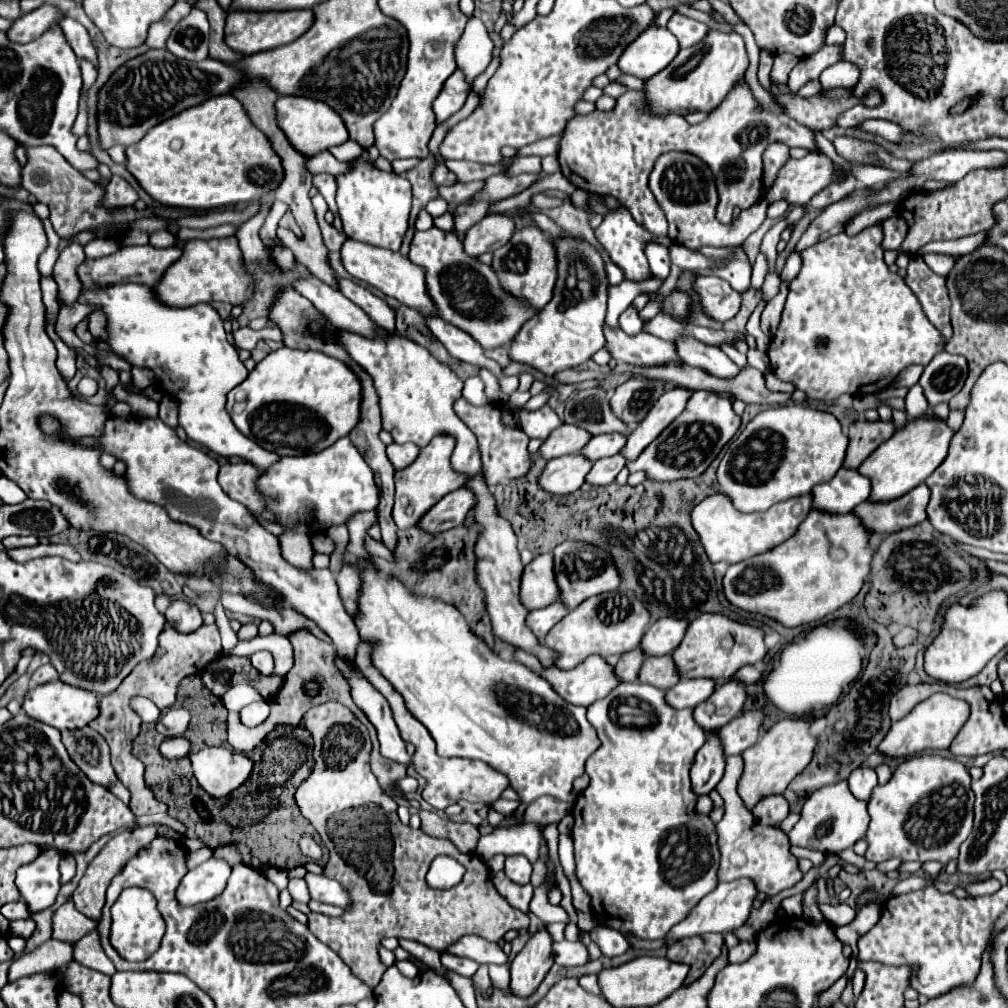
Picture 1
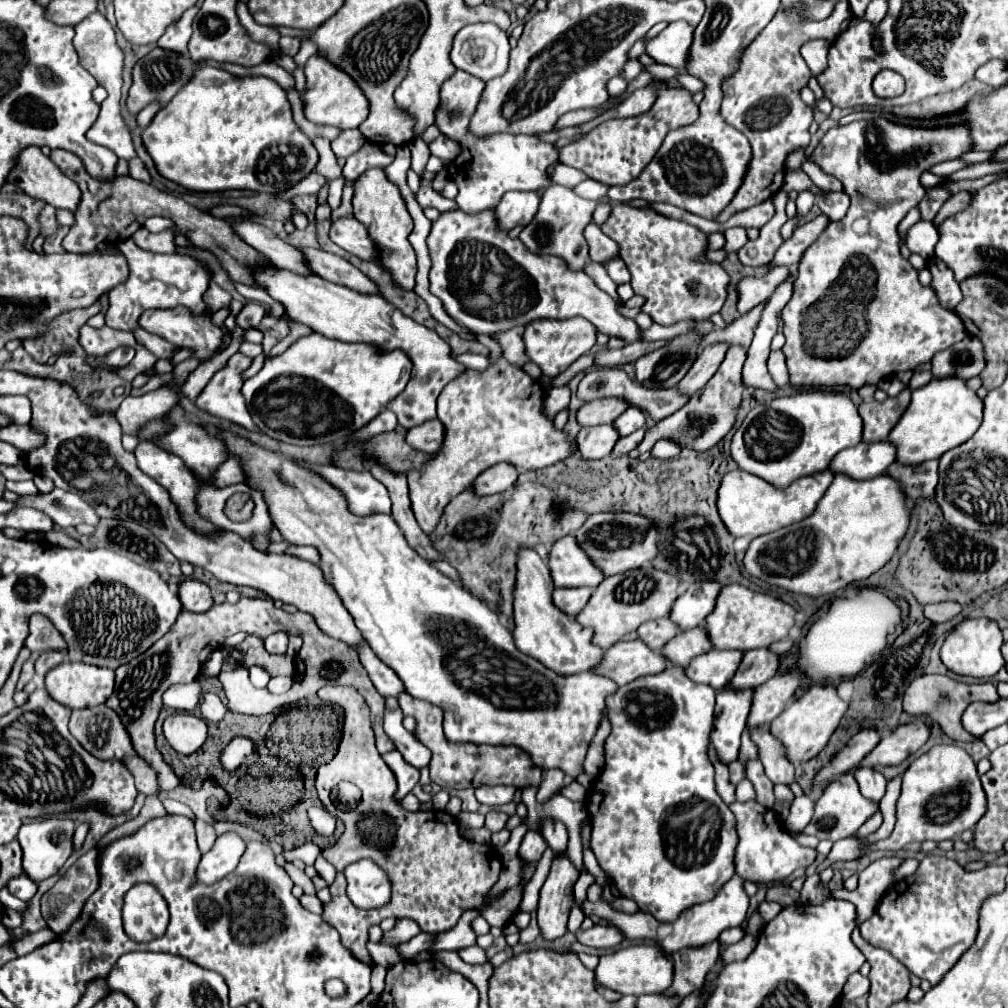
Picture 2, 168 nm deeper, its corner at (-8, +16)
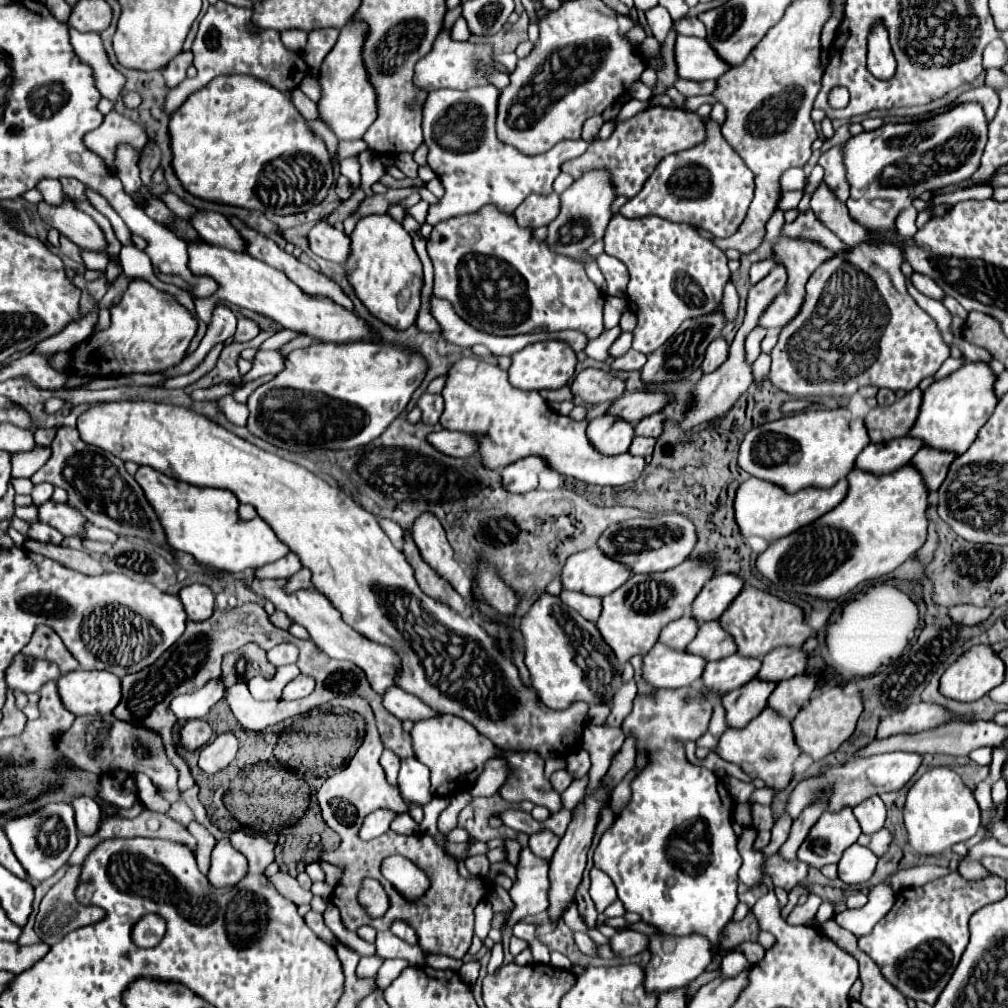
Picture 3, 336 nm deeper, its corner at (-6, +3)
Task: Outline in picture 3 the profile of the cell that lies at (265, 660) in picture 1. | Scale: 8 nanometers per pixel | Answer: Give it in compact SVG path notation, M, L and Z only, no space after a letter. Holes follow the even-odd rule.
M281 643L277 647L273 647L271 651L267 651L267 659L271 665L281 667L281 665L289 665L295 663L299 657L299 649L293 643Z

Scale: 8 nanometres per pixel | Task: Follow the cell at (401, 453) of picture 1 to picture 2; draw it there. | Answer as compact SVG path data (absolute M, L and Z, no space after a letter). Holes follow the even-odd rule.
M439 418L427 420L407 432L407 442L421 452L439 452L445 438L445 426Z

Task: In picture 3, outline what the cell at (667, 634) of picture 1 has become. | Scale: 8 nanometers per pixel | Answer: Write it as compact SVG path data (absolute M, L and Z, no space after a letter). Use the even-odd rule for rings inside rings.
M731 573L715 575L711 581L705 583L701 593L691 603L691 617L695 617L695 621L699 623L719 619L741 589L743 581L737 575L735 577L731 577Z

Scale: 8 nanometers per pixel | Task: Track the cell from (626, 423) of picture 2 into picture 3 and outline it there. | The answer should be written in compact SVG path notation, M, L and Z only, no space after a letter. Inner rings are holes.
M661 413L645 417L643 421L635 423L635 435L637 437L659 437L661 435L661 423L663 423Z

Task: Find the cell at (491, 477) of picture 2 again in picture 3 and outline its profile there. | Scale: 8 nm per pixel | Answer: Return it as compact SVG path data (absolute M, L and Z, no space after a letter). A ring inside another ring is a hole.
M541 457L519 459L501 471L503 489L517 495L533 491L537 487L537 477L541 471L545 471L545 461L541 461Z

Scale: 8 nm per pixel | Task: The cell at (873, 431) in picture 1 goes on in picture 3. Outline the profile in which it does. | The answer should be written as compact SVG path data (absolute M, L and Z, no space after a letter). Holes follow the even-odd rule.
M913 389L889 407L875 407L865 417L871 443L887 443L909 433L921 405L921 391Z

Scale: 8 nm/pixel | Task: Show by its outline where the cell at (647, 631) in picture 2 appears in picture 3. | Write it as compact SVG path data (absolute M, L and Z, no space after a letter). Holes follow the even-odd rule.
M683 615L677 621L671 621L667 627L663 627L659 635L659 643L671 647L671 649L685 649L689 641L697 635L697 621L691 615Z

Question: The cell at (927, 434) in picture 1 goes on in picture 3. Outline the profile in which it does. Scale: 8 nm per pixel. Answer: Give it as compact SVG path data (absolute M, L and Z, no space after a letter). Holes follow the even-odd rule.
M969 363L959 367L955 373L941 381L933 381L923 391L923 401L919 409L919 417L909 431L909 437L917 437L923 441L925 447L951 451L955 455L963 455L971 443L975 441L979 429L991 417L997 397L993 393L995 375L987 363Z

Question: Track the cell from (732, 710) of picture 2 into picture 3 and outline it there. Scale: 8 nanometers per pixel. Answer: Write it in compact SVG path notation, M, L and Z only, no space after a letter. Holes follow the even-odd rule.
M749 681L741 689L735 689L721 697L727 725L733 729L743 729L753 717L757 717L767 707L767 697L775 685L769 681Z

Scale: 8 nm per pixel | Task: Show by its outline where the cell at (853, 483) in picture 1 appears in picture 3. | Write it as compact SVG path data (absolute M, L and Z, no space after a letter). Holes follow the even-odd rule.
M899 437L895 441L887 441L885 445L871 443L859 453L855 461L855 469L863 469L873 475L887 475L907 465L921 447L923 443L911 437Z

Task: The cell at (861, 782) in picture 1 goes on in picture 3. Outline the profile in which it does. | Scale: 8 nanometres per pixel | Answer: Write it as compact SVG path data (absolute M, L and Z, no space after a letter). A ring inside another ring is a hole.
M873 795L865 799L861 805L853 809L857 821L861 823L863 833L875 833L883 827L885 823L885 803L881 801L879 795Z

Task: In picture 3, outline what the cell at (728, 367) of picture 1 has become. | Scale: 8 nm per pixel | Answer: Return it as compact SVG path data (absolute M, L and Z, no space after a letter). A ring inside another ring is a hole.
M615 215L605 229L605 253L621 259L629 269L627 283L627 305L637 315L637 327L633 331L633 349L649 355L659 349L685 319L695 319L719 311L723 289L729 281L727 257L709 239L703 239L691 225L671 223L661 217L627 219Z

